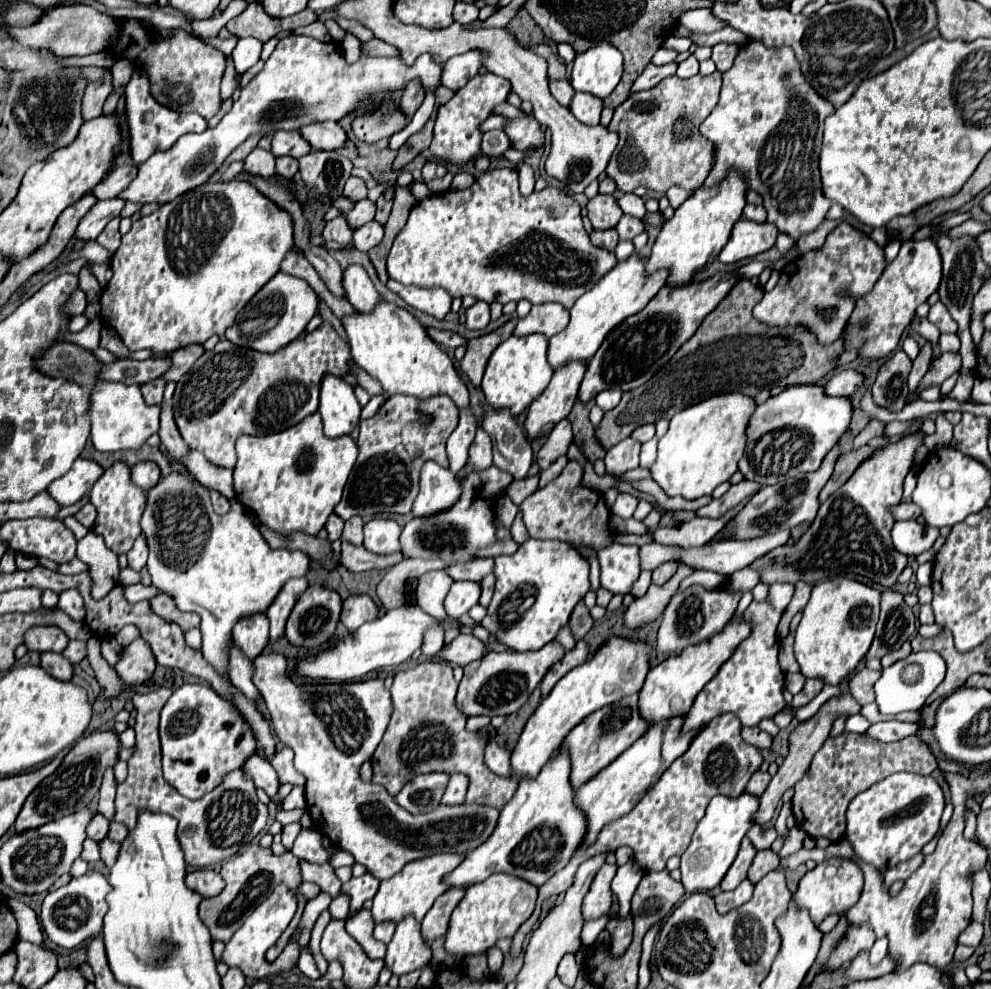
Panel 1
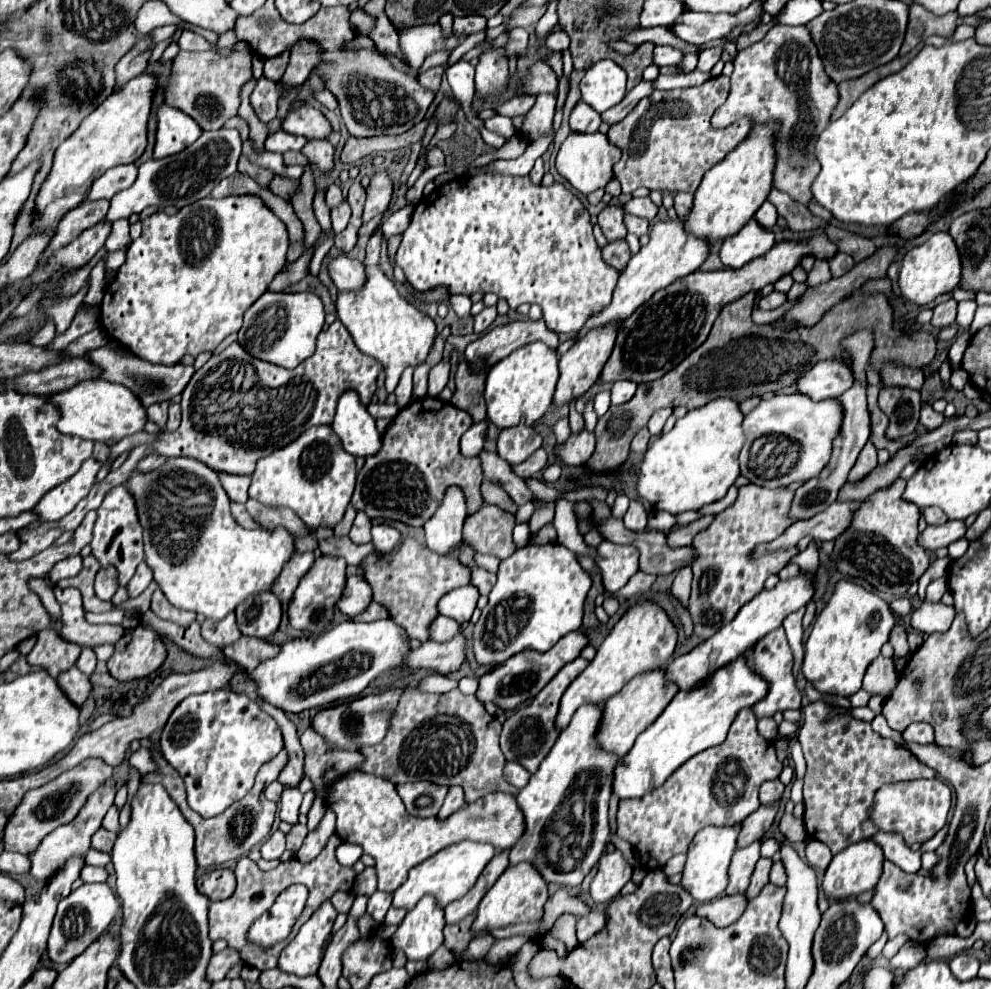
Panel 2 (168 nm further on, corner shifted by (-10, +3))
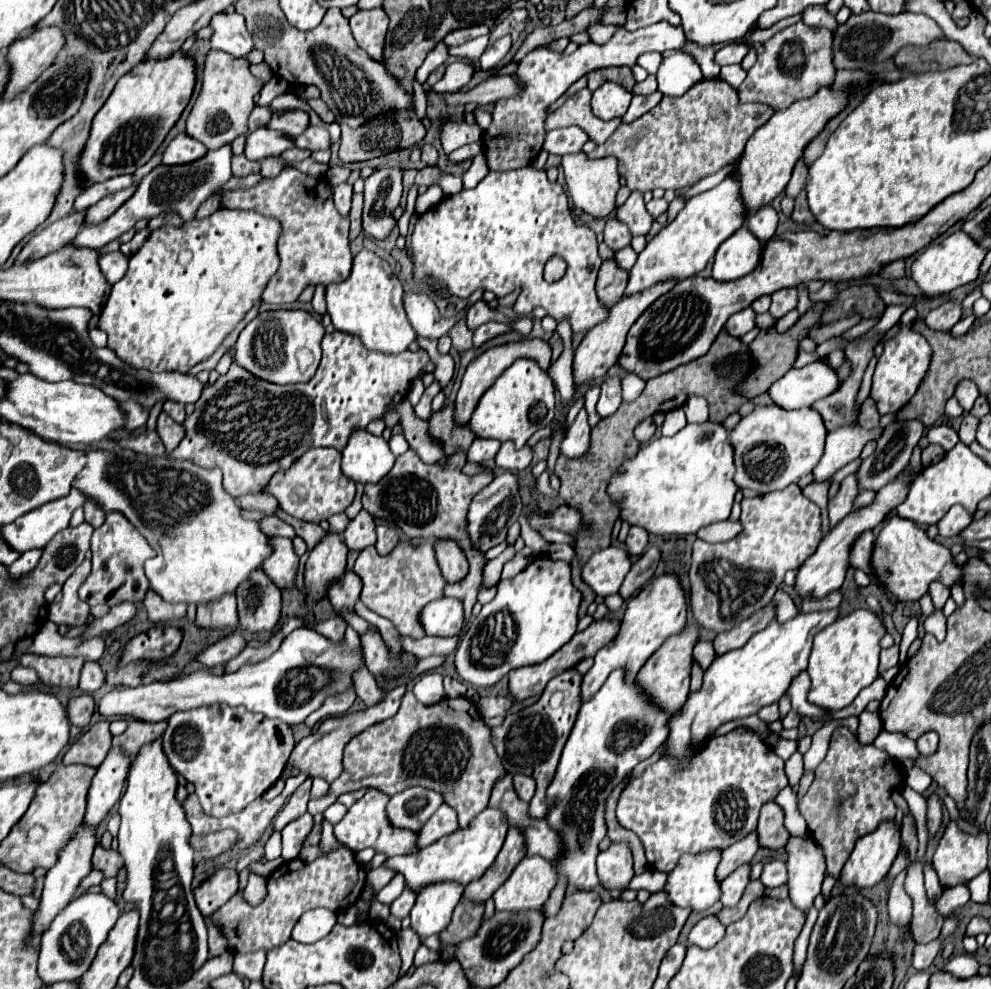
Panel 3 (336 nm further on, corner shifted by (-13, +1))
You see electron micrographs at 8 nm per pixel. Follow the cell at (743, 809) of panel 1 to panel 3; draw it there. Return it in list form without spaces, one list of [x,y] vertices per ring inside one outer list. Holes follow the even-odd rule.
[[[708,849],[702,853],[684,853],[674,867],[674,871],[668,875],[668,883],[664,891],[670,895],[672,903],[678,903],[680,907],[692,907],[694,911],[704,911],[712,907],[720,899],[720,881],[716,879],[716,869],[720,863],[722,849]]]

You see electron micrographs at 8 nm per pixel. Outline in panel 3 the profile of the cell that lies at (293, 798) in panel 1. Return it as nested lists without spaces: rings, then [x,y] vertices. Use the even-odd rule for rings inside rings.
[[[406,691],[402,697],[400,709],[394,717],[380,721],[376,725],[370,725],[362,733],[354,735],[348,745],[344,747],[344,771],[336,783],[330,785],[330,791],[322,799],[312,799],[308,803],[308,811],[312,815],[322,813],[330,803],[336,801],[340,793],[346,791],[356,791],[356,789],[368,789],[376,787],[388,795],[394,795],[398,791],[404,791],[412,785],[422,785],[434,791],[440,791],[444,795],[444,801],[458,811],[458,821],[460,827],[468,827],[468,823],[486,809],[486,803],[490,799],[492,787],[500,777],[506,775],[506,769],[502,767],[502,761],[498,759],[498,753],[492,743],[492,729],[484,723],[484,717],[476,709],[476,705],[466,699],[466,697],[456,697],[456,699],[442,699],[436,705],[422,705],[412,691]]]

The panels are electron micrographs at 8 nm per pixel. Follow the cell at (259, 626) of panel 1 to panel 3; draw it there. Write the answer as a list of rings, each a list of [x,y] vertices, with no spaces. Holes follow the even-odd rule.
[[[254,571],[248,581],[240,585],[238,597],[238,619],[240,629],[248,633],[260,633],[260,631],[274,631],[280,623],[280,609],[282,609],[282,595],[280,589],[264,575],[264,571]]]

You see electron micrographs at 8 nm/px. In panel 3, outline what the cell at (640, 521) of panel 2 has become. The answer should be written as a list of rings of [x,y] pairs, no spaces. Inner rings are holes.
[[[632,525],[628,531],[628,537],[626,537],[628,553],[630,555],[642,555],[646,549],[646,543],[648,543],[648,531],[644,531],[638,525]]]

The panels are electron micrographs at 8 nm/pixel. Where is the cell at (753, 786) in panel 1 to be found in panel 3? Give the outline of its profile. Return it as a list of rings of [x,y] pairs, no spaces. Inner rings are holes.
[[[776,801],[764,803],[758,821],[758,837],[760,845],[768,849],[778,849],[788,843],[790,833],[784,827],[784,811]]]

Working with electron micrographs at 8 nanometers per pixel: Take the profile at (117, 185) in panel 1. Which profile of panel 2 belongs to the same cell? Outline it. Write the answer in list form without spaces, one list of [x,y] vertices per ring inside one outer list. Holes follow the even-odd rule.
[[[119,165],[109,169],[101,179],[97,179],[87,195],[87,199],[111,199],[117,191],[127,189],[137,179],[137,165]]]

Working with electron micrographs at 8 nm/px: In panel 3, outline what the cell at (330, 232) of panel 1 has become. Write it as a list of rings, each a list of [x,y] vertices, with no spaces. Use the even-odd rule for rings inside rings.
[[[350,183],[336,185],[334,187],[334,205],[336,205],[338,213],[344,215],[344,217],[348,217],[350,203],[352,203],[352,185]]]

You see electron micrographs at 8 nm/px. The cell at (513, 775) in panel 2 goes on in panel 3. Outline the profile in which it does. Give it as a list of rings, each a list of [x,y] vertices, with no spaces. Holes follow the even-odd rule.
[[[514,775],[514,789],[522,801],[530,801],[536,791],[536,783],[532,777],[526,775]]]

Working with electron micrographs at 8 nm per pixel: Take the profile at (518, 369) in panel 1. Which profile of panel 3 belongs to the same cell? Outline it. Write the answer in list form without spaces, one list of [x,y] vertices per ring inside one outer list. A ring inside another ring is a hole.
[[[516,359],[482,395],[470,419],[470,429],[478,437],[492,437],[498,441],[514,441],[522,447],[538,429],[550,425],[554,419],[554,381],[546,369],[534,359]]]

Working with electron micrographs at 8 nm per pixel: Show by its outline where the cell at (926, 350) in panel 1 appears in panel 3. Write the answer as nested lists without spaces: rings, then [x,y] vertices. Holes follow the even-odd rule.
[[[934,425],[934,427],[928,429],[926,437],[928,437],[930,443],[938,443],[938,445],[942,445],[944,451],[952,449],[952,445],[958,443],[958,433],[956,433],[950,425]]]

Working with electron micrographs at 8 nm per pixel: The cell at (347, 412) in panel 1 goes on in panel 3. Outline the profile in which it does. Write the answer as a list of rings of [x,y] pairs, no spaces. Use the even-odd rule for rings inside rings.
[[[356,427],[342,451],[342,471],[354,481],[376,483],[392,469],[394,459],[384,437],[374,437],[366,429]]]

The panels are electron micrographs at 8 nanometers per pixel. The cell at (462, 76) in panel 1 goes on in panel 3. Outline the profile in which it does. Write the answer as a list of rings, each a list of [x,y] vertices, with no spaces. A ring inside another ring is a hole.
[[[454,61],[446,67],[444,77],[432,87],[436,93],[444,93],[444,91],[460,91],[462,87],[466,87],[470,83],[474,75],[474,69],[470,63],[466,61]]]

